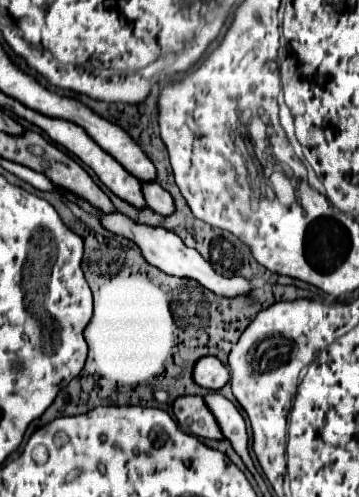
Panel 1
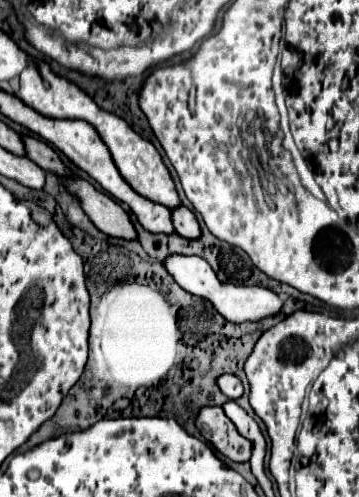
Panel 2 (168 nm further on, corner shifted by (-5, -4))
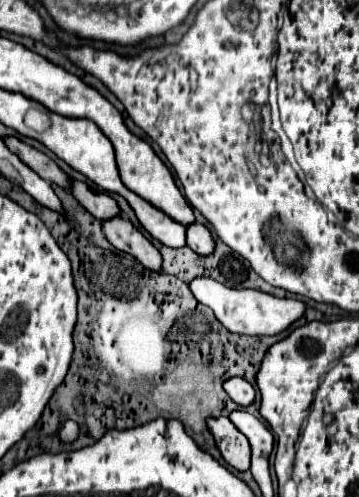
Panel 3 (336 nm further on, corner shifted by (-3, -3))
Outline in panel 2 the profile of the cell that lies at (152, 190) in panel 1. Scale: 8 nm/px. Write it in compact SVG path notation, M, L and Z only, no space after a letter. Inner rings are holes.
M186 206L174 208L172 210L172 220L174 220L176 232L180 236L184 236L186 240L198 240L202 236L202 230L200 230L200 224L198 224L196 216Z

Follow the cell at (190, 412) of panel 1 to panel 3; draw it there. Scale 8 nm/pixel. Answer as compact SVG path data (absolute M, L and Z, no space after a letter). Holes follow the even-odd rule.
M208 417L206 423L224 461L238 471L246 471L250 467L248 439L244 439L244 435L232 427L232 421L228 417Z

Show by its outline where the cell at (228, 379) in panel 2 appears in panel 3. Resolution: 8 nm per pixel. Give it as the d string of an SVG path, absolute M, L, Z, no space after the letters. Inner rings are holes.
M232 377L224 381L224 391L230 395L230 399L238 405L250 405L254 401L254 387L242 379L242 377Z

